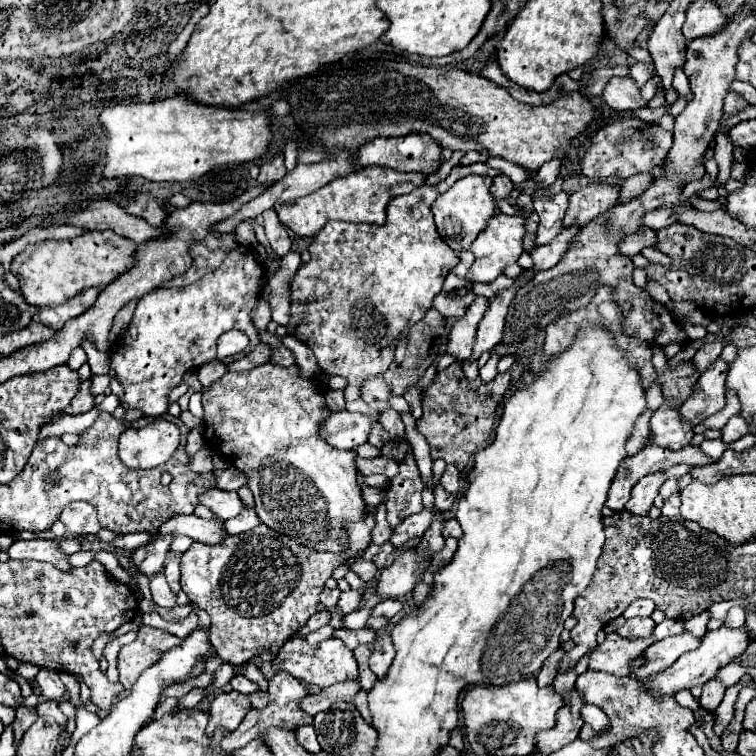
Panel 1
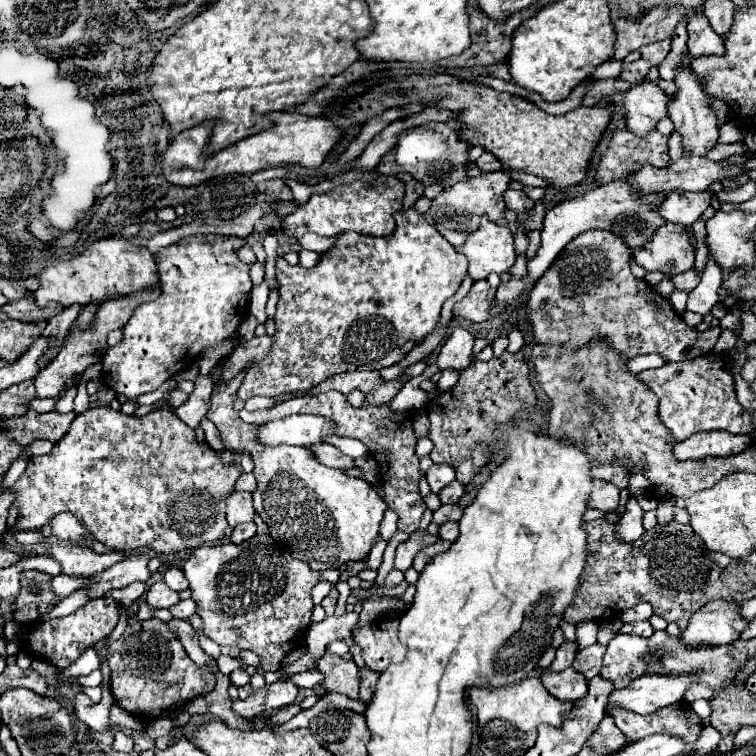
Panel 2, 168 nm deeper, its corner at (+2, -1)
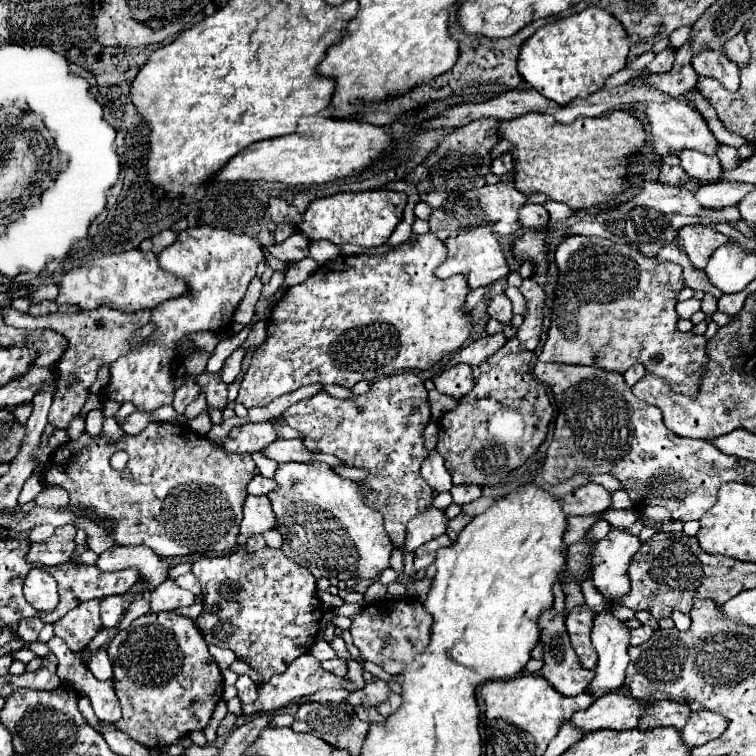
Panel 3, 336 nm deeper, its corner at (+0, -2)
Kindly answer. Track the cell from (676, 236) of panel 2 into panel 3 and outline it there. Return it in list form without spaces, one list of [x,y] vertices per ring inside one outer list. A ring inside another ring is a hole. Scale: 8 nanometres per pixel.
[[[686,225],[678,229],[676,243],[680,245],[682,251],[686,251],[688,259],[696,269],[704,269],[712,251],[726,243],[728,237],[706,227],[706,225]]]

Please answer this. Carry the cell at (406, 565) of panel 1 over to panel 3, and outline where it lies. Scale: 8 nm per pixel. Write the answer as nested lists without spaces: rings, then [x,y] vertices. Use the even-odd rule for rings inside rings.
[[[430,507],[428,511],[422,511],[422,515],[416,515],[408,523],[408,535],[402,551],[416,551],[420,545],[440,537],[446,533],[448,519],[444,517],[442,509]]]

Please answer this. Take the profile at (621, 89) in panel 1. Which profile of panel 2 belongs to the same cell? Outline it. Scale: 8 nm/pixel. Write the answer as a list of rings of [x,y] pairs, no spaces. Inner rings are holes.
[[[656,82],[636,84],[628,94],[624,94],[624,106],[628,116],[628,130],[636,136],[646,136],[656,130],[662,118],[668,118],[668,102],[672,100]]]

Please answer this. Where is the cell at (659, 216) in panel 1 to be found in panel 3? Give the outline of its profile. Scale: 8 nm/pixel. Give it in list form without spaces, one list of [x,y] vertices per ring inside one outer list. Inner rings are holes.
[[[708,183],[694,191],[696,201],[706,209],[722,209],[728,205],[736,205],[754,185],[750,183]]]

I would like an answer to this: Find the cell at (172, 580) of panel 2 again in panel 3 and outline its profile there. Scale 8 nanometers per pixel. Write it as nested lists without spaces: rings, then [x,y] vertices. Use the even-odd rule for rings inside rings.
[[[192,573],[180,575],[180,577],[176,579],[176,583],[178,583],[182,589],[188,589],[188,591],[192,591],[194,595],[198,595],[198,593],[200,593],[200,583],[198,583],[198,579],[196,579]]]

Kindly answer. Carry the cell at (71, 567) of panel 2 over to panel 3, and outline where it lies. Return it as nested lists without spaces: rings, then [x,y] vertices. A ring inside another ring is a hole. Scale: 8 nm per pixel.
[[[146,545],[108,549],[98,555],[96,567],[102,571],[120,571],[126,567],[134,567],[140,571],[140,577],[146,577],[150,581],[150,589],[158,587],[166,579],[168,571],[168,563]]]

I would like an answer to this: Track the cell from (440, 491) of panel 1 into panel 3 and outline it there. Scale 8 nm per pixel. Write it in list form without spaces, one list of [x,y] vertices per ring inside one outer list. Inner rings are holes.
[[[458,485],[458,487],[452,487],[450,493],[454,497],[454,503],[464,505],[464,503],[478,499],[482,495],[482,487],[478,487],[478,485]]]

